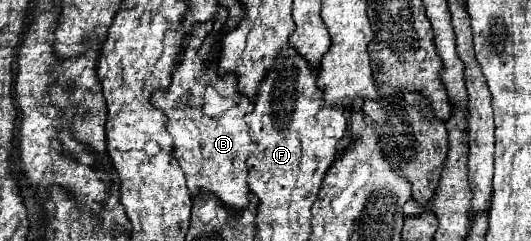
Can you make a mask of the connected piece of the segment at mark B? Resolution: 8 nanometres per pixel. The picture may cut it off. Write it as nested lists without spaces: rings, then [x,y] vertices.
[[[212,21],[194,25],[192,41],[182,53],[178,67],[172,71],[170,87],[164,93],[158,89],[158,93],[152,95],[152,103],[168,117],[168,133],[174,139],[174,157],[186,175],[192,197],[206,189],[218,195],[226,207],[242,211],[250,193],[246,159],[254,151],[254,141],[250,139],[250,129],[244,117],[256,107],[256,103],[252,105],[238,93],[236,75],[230,73],[220,77],[214,63],[204,67],[204,61],[196,51],[210,33]]]

